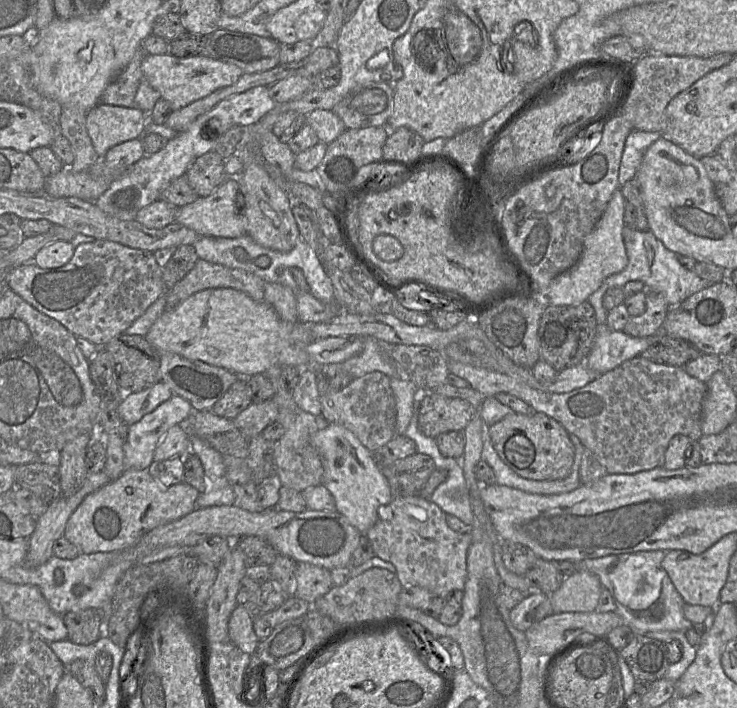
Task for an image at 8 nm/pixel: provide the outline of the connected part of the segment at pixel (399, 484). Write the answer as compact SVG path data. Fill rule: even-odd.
M415 453L396 460L383 468L393 497L420 495L431 473L436 469L434 461L426 454Z

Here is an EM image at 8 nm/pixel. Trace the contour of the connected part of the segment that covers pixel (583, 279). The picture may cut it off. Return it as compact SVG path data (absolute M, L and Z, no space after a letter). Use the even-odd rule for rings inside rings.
M617 189L595 228L585 238L578 261L570 269L555 277L550 283L545 296L546 304L553 306L576 306L588 301L589 297L608 277L626 268L628 257L623 237L623 228L625 226L625 206L623 201L622 192L620 189Z

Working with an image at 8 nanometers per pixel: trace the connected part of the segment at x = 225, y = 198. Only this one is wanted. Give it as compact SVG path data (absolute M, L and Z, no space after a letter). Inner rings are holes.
M236 177L226 179L208 196L198 197L179 208L175 221L195 231L201 237L236 238L246 234L239 209L240 185Z

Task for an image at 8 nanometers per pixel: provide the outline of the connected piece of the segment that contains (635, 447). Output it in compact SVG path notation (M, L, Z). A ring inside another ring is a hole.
M635 357L598 376L582 388L568 393L549 393L531 388L505 374L485 368L448 361L450 373L466 380L485 397L507 393L522 399L534 412L541 412L559 422L569 434L579 438L582 445L606 469L608 474L634 474L662 467L666 449L675 435L685 435L697 441L702 436L701 410L707 391L706 383L687 374L684 368L655 363Z

